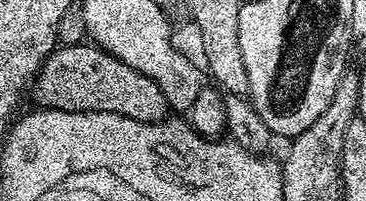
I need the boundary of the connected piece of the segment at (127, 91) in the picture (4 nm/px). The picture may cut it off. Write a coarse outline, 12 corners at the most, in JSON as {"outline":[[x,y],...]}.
{"outline":[[92,44],[58,45],[38,107],[164,122],[155,80]]}

